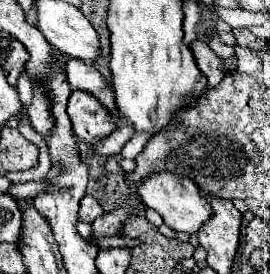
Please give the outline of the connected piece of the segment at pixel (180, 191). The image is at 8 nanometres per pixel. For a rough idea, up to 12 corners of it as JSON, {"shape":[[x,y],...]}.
{"shape":[[173,172],[137,184],[143,204],[175,232],[193,234],[211,216],[197,184]]}

